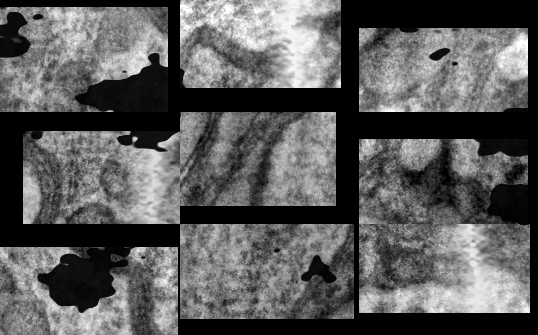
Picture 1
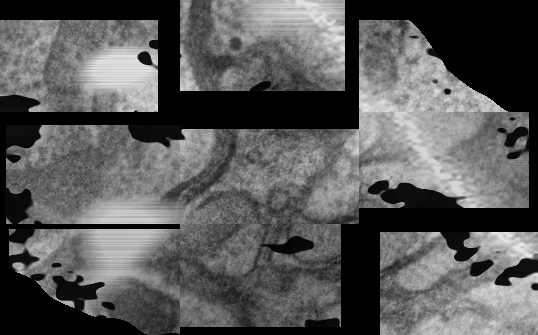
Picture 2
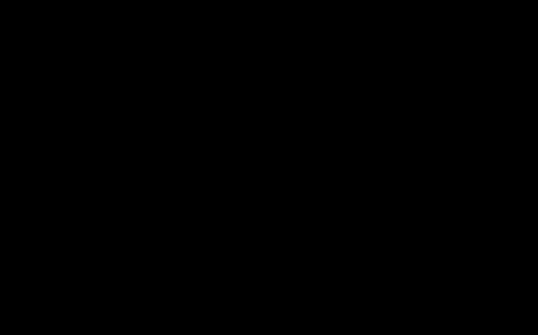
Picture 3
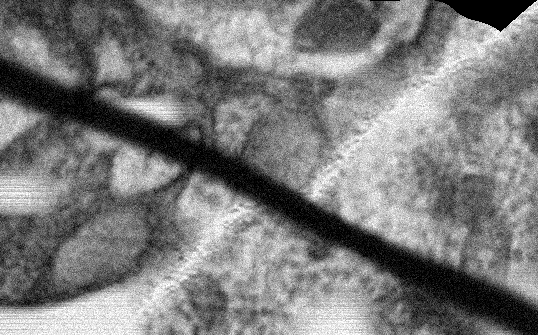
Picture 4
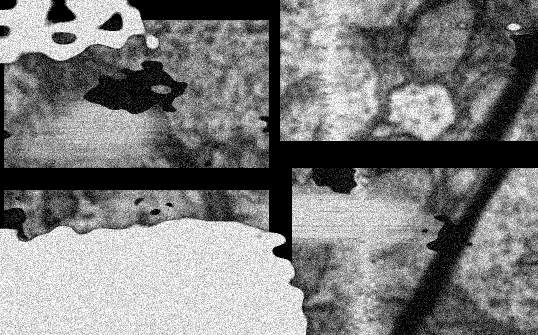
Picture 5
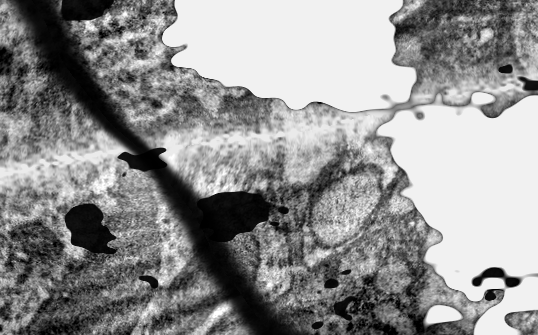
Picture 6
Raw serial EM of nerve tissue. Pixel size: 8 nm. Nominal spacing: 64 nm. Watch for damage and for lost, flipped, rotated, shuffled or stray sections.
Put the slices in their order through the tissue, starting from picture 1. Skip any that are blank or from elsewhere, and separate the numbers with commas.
1, 4, 2, 6, 5

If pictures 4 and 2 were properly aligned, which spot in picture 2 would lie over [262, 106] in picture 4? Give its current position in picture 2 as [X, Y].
[207, 253]

